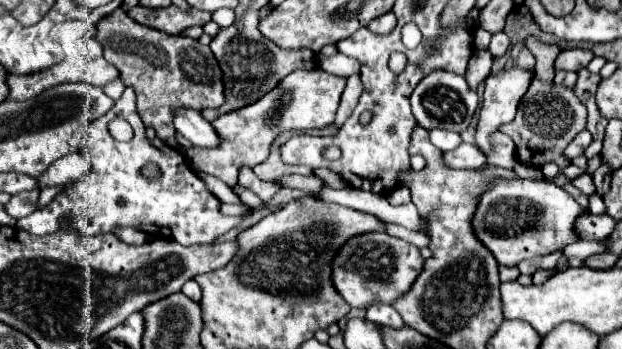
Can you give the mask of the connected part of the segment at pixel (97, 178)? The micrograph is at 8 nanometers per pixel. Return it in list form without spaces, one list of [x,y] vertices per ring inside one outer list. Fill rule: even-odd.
[[[126,88],[114,108],[90,124],[88,144],[82,146],[82,154],[92,162],[90,172],[74,186],[60,192],[46,208],[20,218],[16,228],[36,236],[46,236],[58,232],[64,220],[72,218],[72,230],[88,238],[112,232],[116,226],[132,226],[156,238],[170,238],[184,246],[194,246],[212,244],[218,236],[226,234],[244,220],[242,216],[224,216],[218,212],[220,200],[204,186],[200,176],[184,164],[184,156],[178,150],[168,146],[154,148],[144,134],[142,120],[138,120],[134,88]],[[114,118],[124,118],[130,122],[136,132],[130,142],[118,142],[110,136],[108,122]],[[146,164],[156,164],[160,176],[144,178],[142,168]],[[120,200],[124,202],[122,206]]]

